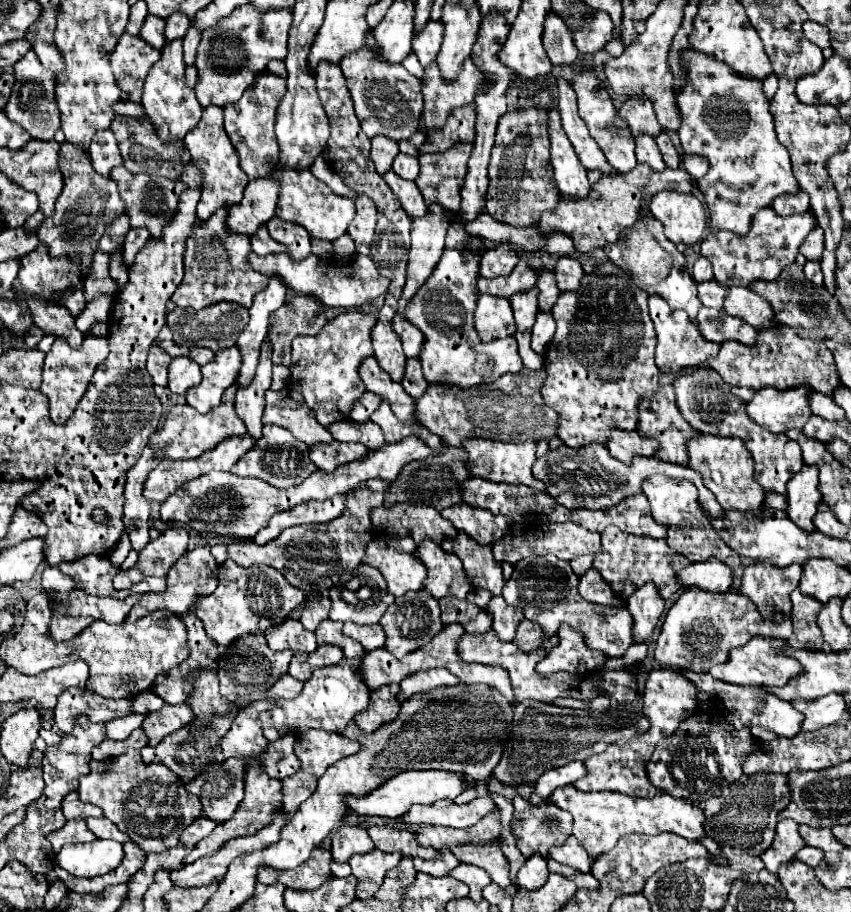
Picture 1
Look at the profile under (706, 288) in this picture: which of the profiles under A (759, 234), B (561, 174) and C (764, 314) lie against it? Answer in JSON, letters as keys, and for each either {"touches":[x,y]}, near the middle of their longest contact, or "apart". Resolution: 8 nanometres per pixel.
{"A":{"touches":[720,283]},"B":"apart","C":{"touches":[725,299]}}

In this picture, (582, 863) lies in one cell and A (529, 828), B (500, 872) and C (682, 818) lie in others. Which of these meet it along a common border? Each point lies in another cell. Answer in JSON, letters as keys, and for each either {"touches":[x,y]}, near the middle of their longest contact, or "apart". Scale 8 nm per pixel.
{"A":{"touches":[558,845]},"B":"apart","C":{"touches":[582,845]}}

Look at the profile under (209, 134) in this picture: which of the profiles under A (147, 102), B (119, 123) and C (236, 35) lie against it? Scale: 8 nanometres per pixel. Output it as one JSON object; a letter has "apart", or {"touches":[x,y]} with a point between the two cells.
{"A":{"touches":[194,126]},"B":{"touches":[188,149]},"C":{"touches":[214,105]}}

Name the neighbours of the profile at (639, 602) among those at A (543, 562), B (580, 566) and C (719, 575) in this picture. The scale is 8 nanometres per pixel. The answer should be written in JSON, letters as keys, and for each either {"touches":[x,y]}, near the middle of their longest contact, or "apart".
{"A":{"touches":[633,623]},"B":"apart","C":"apart"}

